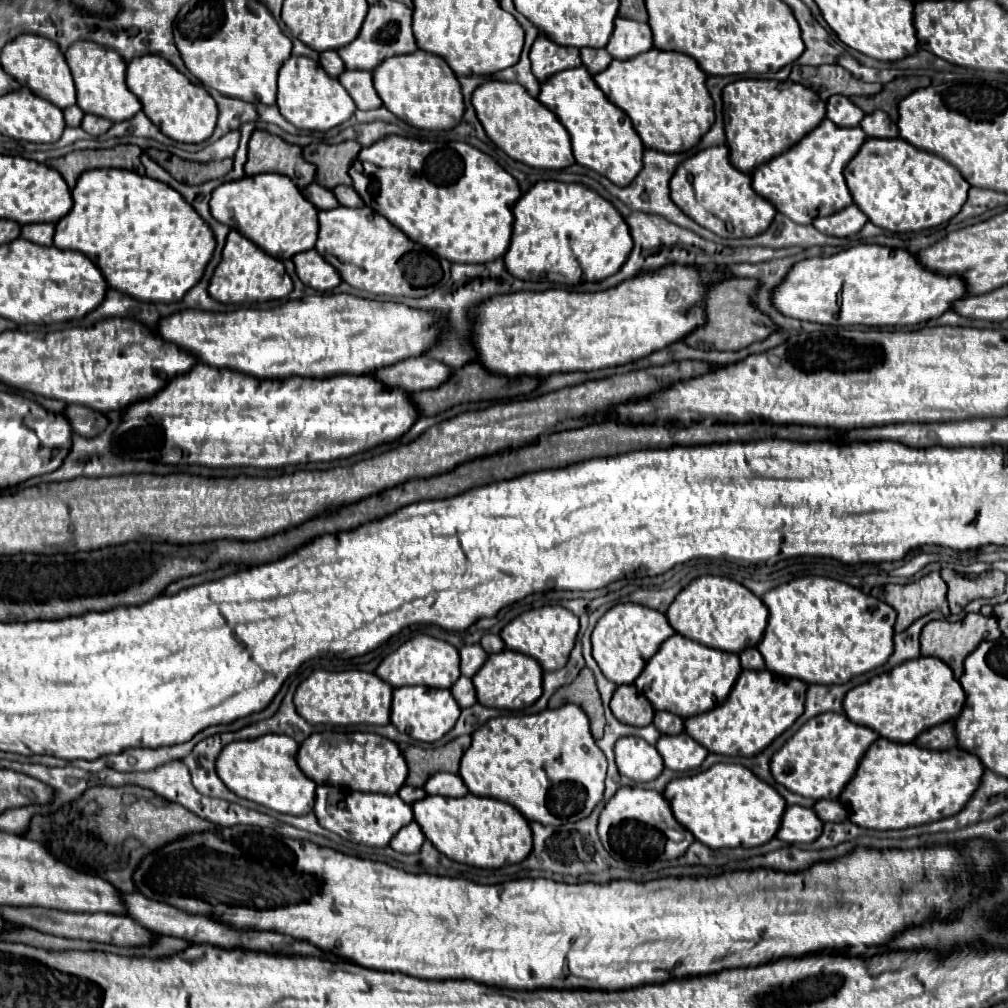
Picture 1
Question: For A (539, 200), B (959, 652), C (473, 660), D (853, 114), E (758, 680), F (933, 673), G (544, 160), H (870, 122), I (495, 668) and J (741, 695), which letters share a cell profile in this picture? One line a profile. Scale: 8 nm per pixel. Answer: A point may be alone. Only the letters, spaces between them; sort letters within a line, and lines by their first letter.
A
B
C
D
E J
F
G
H
I

